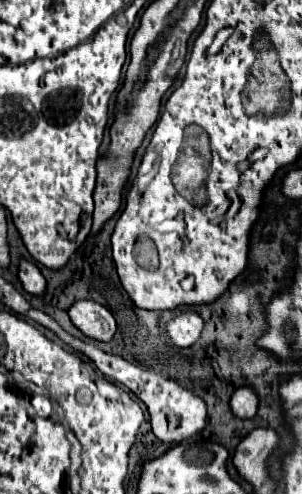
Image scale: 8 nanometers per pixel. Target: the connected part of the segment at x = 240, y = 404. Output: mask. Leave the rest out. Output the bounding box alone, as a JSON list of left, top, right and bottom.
[230,388,258,420]

